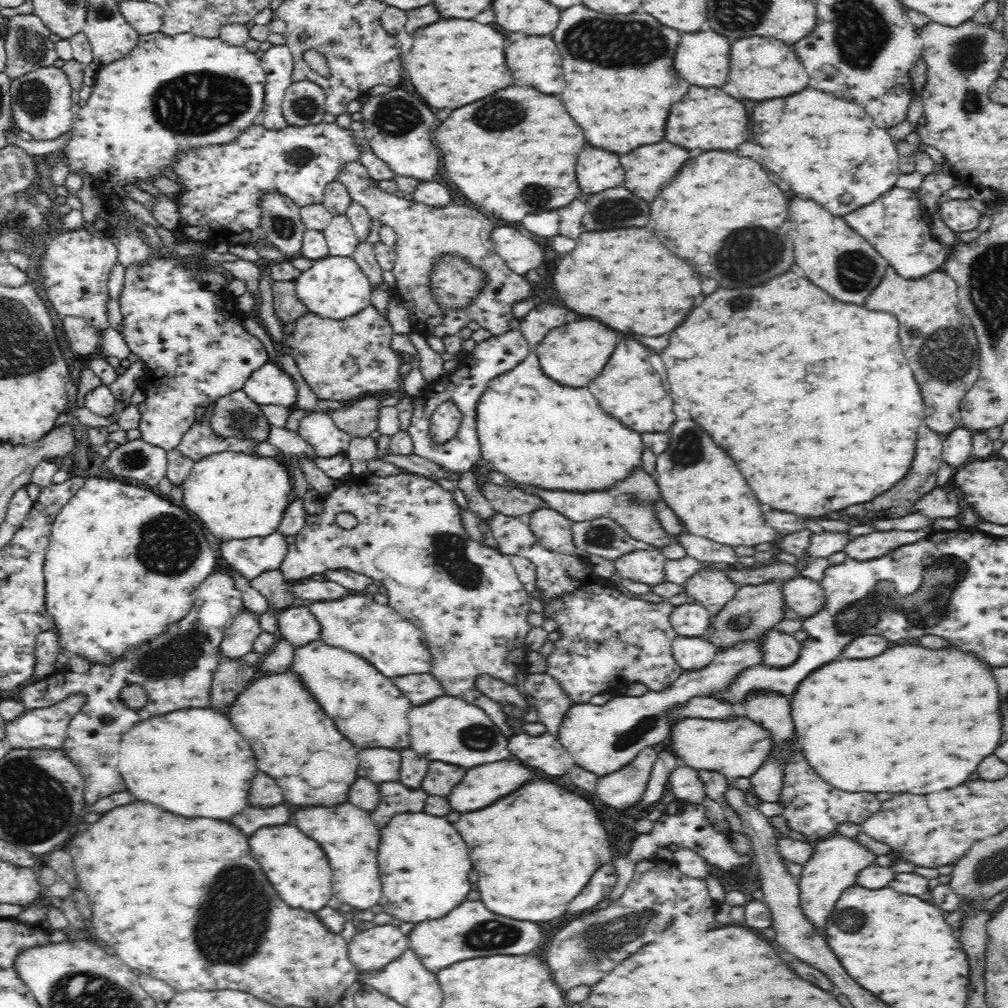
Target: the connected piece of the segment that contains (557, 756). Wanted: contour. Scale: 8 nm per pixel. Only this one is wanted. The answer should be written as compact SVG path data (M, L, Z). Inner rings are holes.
M548 732L542 736L536 736L536 738L522 733L512 736L508 740L508 748L520 760L528 762L530 766L540 768L542 772L546 772L550 776L562 776L574 766L566 748L562 748L558 738L554 738Z

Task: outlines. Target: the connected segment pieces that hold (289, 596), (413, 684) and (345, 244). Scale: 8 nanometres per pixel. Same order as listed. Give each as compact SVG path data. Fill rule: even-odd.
M278 570L260 574L258 578L252 580L251 586L256 588L260 592L260 596L266 600L268 612L278 615L296 604L296 596L294 596L294 591L292 591L292 585L288 583Z
M432 674L396 678L394 682L398 684L398 688L402 688L402 692L406 692L410 696L414 706L430 702L430 700L434 700L438 696L446 696L446 690L442 688L442 684Z
M344 213L331 216L323 235L326 237L330 255L351 256L359 241L353 224Z

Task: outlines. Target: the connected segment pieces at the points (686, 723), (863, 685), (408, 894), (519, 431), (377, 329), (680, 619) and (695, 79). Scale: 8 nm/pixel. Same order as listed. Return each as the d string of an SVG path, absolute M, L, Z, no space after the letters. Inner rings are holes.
M740 710L735 714L718 718L686 718L686 720L682 720L680 724L672 728L668 739L674 745L676 753L682 755L688 761L688 766L694 769L715 770L730 780L749 777L771 753L774 746L774 732L757 720L752 719L752 717L744 715Z
M898 646L882 652L880 656L868 658L868 660L836 660L808 676L800 683L794 696L790 698L791 716L798 742L810 764L816 768L816 772L822 779L833 784L836 788L846 792L893 792L927 795L933 792L950 790L959 784L964 784L974 774L978 764L994 754L994 750L1002 742L1002 710L1000 710L1000 688L994 678L994 668L980 658L978 652L962 650L958 646L946 646L946 648L920 648L920 646ZM804 734L812 738L814 742L804 742Z
M406 812L400 816L394 816L386 828L382 828L382 842L380 842L380 856L378 856L380 872L382 872L382 900L379 905L384 912L392 914L394 918L402 922L417 923L421 920L438 918L446 915L454 906L464 902L466 894L470 892L468 884L468 872L472 870L468 848L446 818L442 816L430 816L424 812Z
M533 347L514 370L486 388L477 407L477 430L481 462L532 490L608 492L642 466L640 434L608 416L586 388L564 388L542 376Z
M370 303L343 319L331 319L312 311L300 313L292 321L292 330L283 335L314 396L319 400L351 403L364 392L402 387L402 374L411 356L392 348L390 341L394 333L388 317Z
M685 603L674 608L671 623L679 636L704 638L711 627L712 617L703 606Z
M712 30L680 34L674 66L690 84L722 86L730 68L730 42Z

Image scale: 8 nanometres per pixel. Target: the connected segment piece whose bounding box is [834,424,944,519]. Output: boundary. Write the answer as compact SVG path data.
M924 424L918 428L918 448L916 448L914 464L908 472L908 476L904 480L900 480L890 492L884 492L882 496L876 496L874 500L862 504L862 506L854 506L842 514L834 514L834 518L848 518L848 516L878 516L879 518L900 518L900 516L906 516L912 512L914 504L922 498L925 494L928 494L932 489L936 488L936 476L937 472L942 466L941 454L942 454L942 442L944 435L935 432Z

